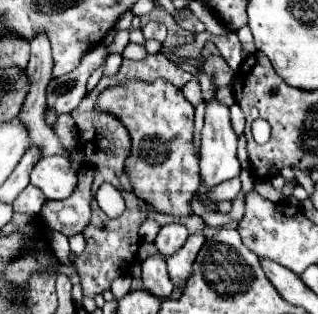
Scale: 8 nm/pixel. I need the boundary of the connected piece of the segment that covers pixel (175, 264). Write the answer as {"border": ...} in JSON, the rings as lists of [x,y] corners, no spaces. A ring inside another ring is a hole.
{"border":[[[189,235],[187,243],[173,257],[167,257],[169,277],[171,277],[175,289],[185,291],[189,273],[193,271],[193,261],[195,261],[195,257],[197,257],[203,241],[205,241],[203,235]]]}

